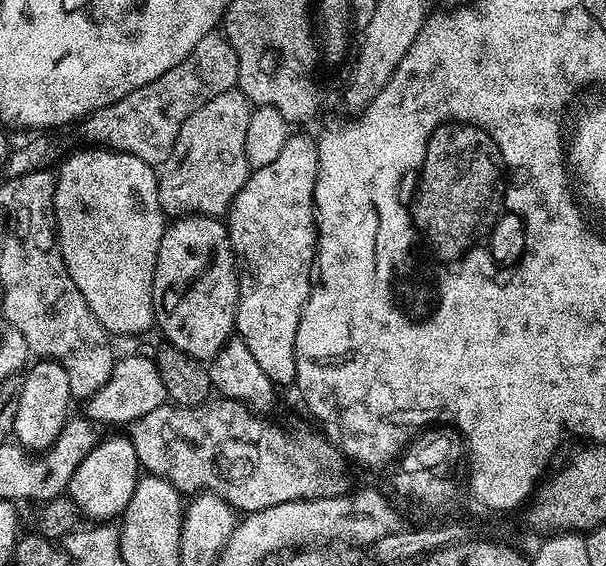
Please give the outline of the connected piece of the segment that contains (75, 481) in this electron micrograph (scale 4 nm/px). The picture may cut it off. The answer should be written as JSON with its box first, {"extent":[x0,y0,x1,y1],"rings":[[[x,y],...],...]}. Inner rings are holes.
{"extent":[67,435,139,522],"rings":[[[128,435],[113,436],[110,440],[102,439],[91,450],[91,454],[83,458],[71,478],[67,495],[84,515],[86,512],[94,516],[94,521],[109,522],[124,513],[125,507],[131,502],[131,494],[135,494],[138,479],[139,465],[132,439]]]}

